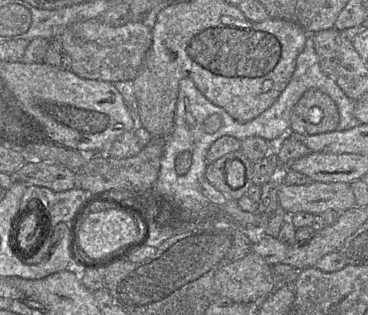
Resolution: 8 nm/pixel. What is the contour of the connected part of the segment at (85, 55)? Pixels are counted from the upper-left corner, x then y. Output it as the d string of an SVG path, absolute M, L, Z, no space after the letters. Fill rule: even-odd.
M97 18L71 24L54 40L58 40L69 55L70 70L74 74L84 79L113 83L135 79L152 45L152 32L142 21L111 26Z

